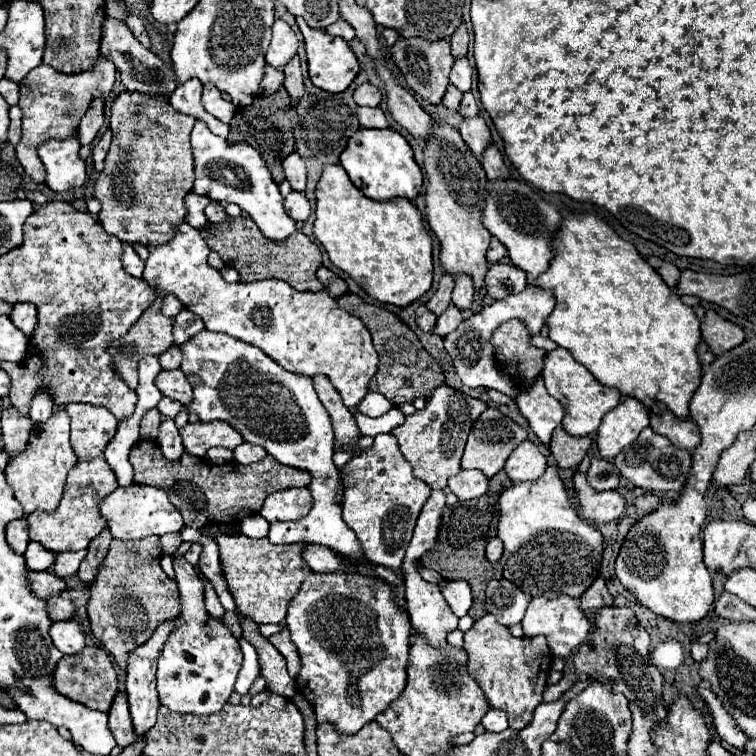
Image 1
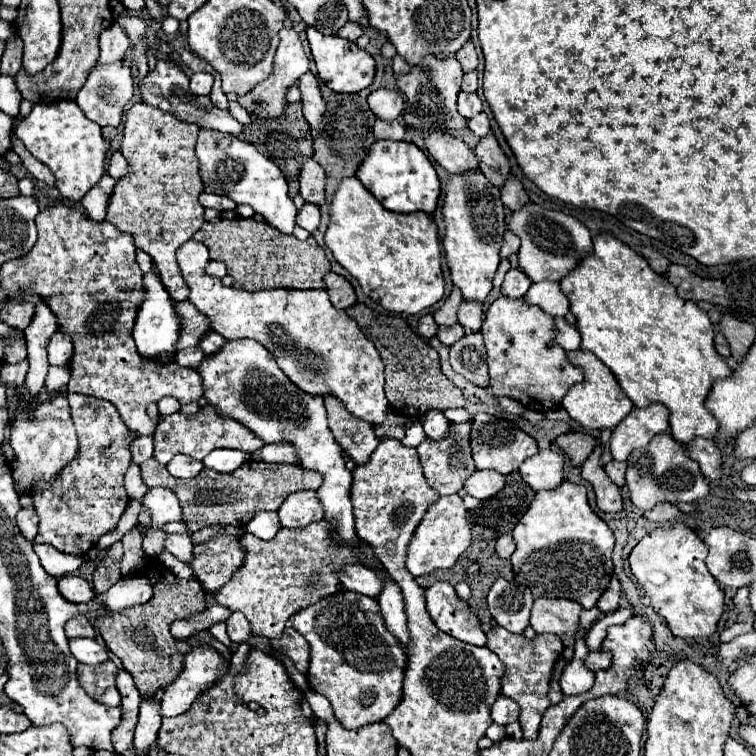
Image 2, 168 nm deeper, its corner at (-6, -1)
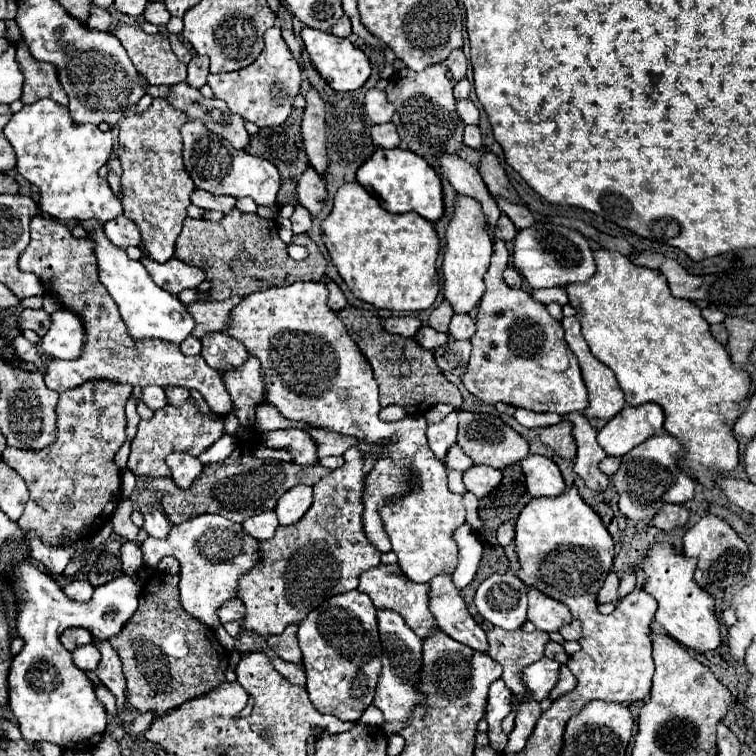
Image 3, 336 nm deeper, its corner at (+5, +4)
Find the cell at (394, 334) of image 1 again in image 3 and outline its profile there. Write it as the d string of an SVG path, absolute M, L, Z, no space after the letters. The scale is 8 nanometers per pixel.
M348 305L344 311L338 311L338 317L342 319L350 337L356 341L362 355L374 369L374 379L380 387L380 405L382 407L400 405L402 409L406 409L406 413L410 417L424 415L436 403L452 403L456 409L460 409L462 395L460 395L458 387L454 383L450 383L444 377L444 373L438 369L432 351L422 349L412 339L386 333L380 325L380 317L376 317L370 311Z

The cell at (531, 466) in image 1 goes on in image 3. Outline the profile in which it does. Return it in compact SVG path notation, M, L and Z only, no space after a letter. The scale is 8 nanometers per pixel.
M528 455L520 465L532 497L558 497L566 491L562 473L552 459L542 455Z

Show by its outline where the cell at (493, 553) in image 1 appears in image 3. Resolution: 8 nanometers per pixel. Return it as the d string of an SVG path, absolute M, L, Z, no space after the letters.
M502 523L496 531L496 537L498 537L498 543L502 547L506 547L514 539L514 525L512 523Z

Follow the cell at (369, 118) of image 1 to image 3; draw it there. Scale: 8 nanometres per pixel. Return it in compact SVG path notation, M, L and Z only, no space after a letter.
M382 123L372 127L372 141L376 147L382 149L396 149L400 145L400 137L392 123Z

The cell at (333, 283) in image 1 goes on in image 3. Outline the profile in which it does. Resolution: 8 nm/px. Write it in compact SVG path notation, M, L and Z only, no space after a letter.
M326 281L328 285L328 291L330 291L330 297L328 297L328 305L334 309L334 311L340 311L346 307L346 295L342 293L342 289L334 283L334 281Z

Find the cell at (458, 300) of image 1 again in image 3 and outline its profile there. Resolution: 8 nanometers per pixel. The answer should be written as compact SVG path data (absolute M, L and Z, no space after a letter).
M454 315L450 323L450 337L452 339L470 339L476 333L474 319L470 315Z

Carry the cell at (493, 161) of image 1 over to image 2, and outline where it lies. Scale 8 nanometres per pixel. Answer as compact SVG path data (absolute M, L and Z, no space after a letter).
M511 174L511 178L507 178L507 182L501 186L501 200L509 210L517 210L519 206L523 206L525 202L529 202L521 182Z

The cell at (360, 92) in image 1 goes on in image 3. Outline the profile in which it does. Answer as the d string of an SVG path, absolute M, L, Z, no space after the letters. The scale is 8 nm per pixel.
M370 89L366 91L366 99L364 99L364 109L366 115L378 125L378 123L388 123L392 119L394 113L394 105L386 101L386 93L378 91L378 89Z

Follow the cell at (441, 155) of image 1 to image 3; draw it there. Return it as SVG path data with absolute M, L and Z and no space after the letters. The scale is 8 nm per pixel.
M458 197L456 213L446 229L446 253L442 263L444 273L444 297L452 305L454 313L470 313L478 301L482 299L486 287L484 287L484 273L490 265L492 255L492 237L488 231L486 217L480 209L480 203L472 197Z

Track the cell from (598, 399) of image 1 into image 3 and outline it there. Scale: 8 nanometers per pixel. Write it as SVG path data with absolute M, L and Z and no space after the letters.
M564 317L562 327L566 331L566 343L576 355L582 369L582 379L588 387L590 407L584 411L584 415L588 419L612 419L626 405L614 373L590 353L588 343L580 333L580 321L576 317Z

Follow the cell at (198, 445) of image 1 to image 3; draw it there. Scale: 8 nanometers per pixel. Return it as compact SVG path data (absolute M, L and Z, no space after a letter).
M186 401L182 407L166 405L164 409L154 411L150 421L138 423L138 433L132 439L132 453L128 459L128 469L136 477L170 477L170 469L166 465L166 455L174 451L184 451L198 457L206 451L214 441L224 435L224 417L222 415L200 415L194 401Z

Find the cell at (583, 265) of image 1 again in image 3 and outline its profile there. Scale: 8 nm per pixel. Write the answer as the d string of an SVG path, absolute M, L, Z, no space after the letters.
M606 249L594 251L594 259L598 265L596 275L586 283L572 283L566 287L590 351L614 371L628 405L636 407L652 401L664 409L664 429L686 447L686 457L680 461L680 467L692 479L712 489L716 485L714 477L724 477L724 473L738 467L740 453L732 427L744 411L742 405L746 405L752 383L750 375L742 367L734 367L726 347L712 337L708 321L700 315L700 307L688 299L672 297L666 277L660 271L638 267L628 257Z

